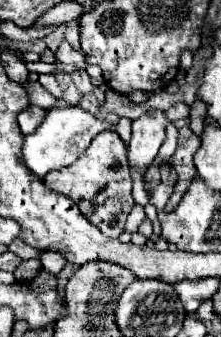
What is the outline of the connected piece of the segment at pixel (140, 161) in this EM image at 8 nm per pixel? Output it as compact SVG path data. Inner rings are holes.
M150 111L132 121L132 139L128 143L128 163L134 173L144 175L164 141L168 119L162 111Z

